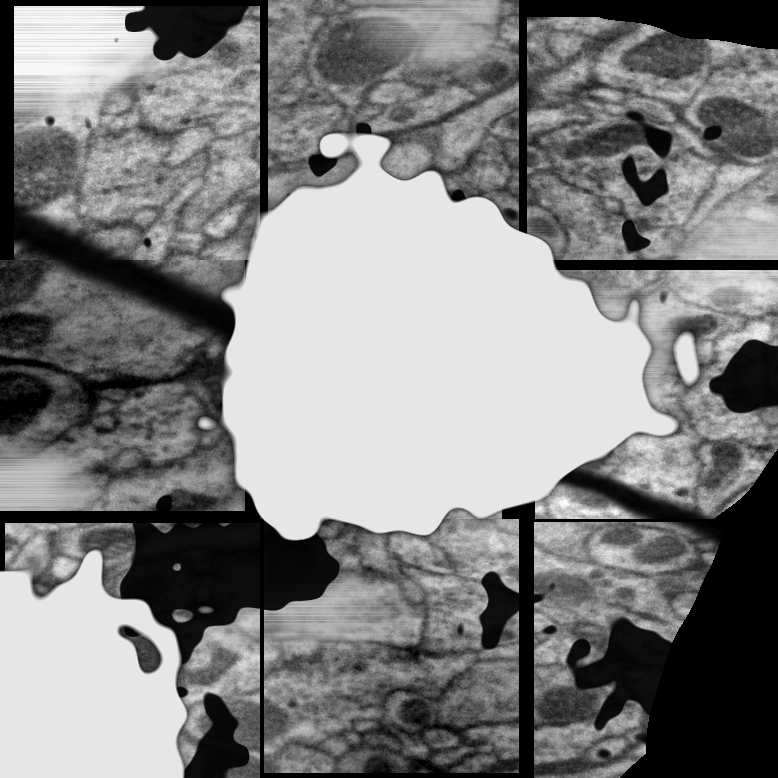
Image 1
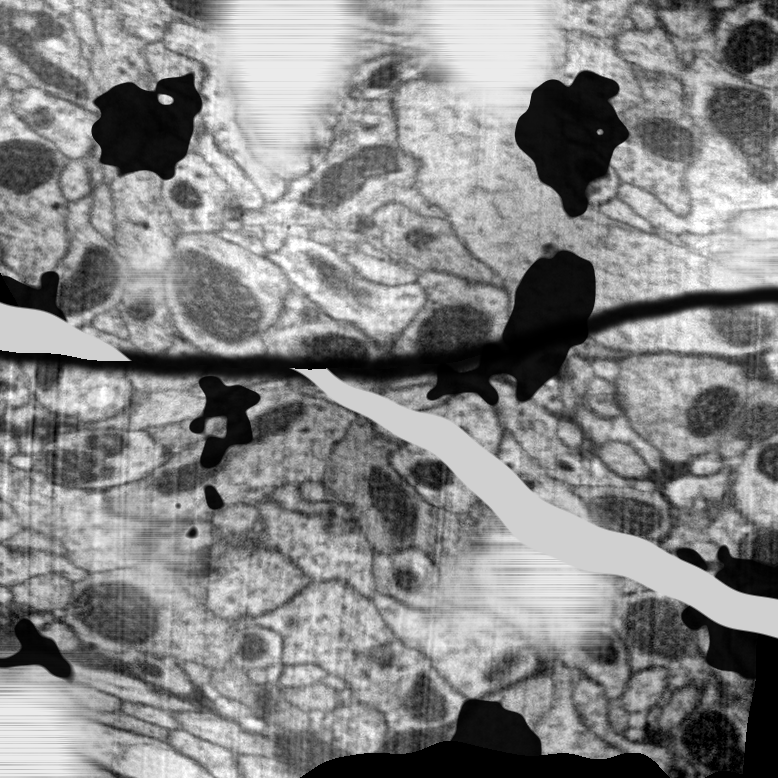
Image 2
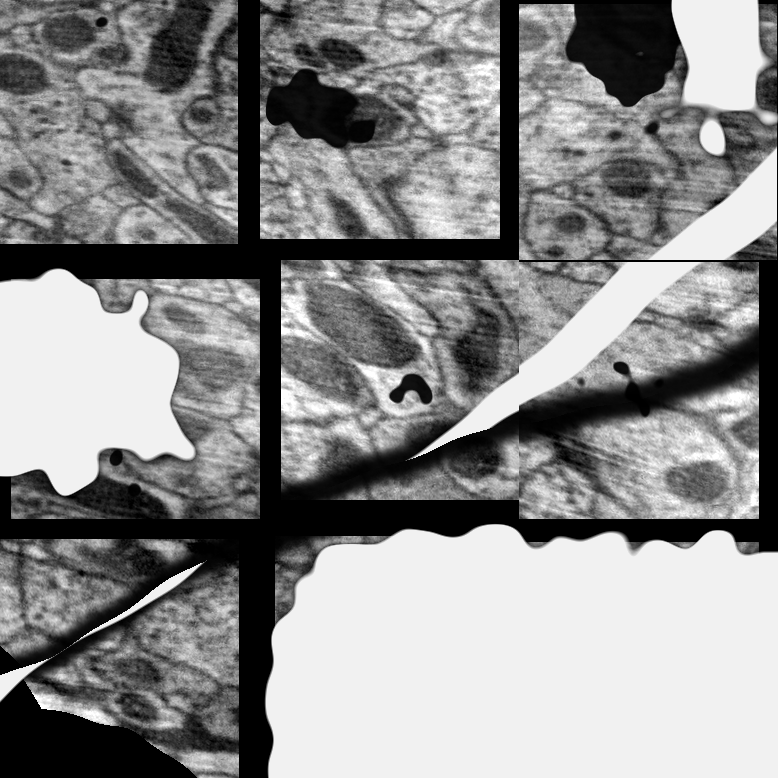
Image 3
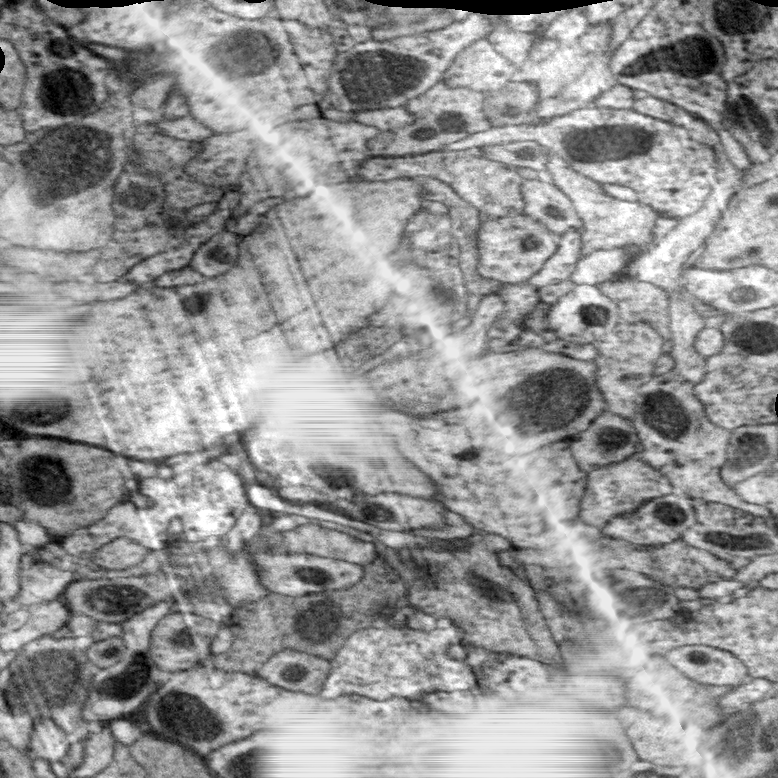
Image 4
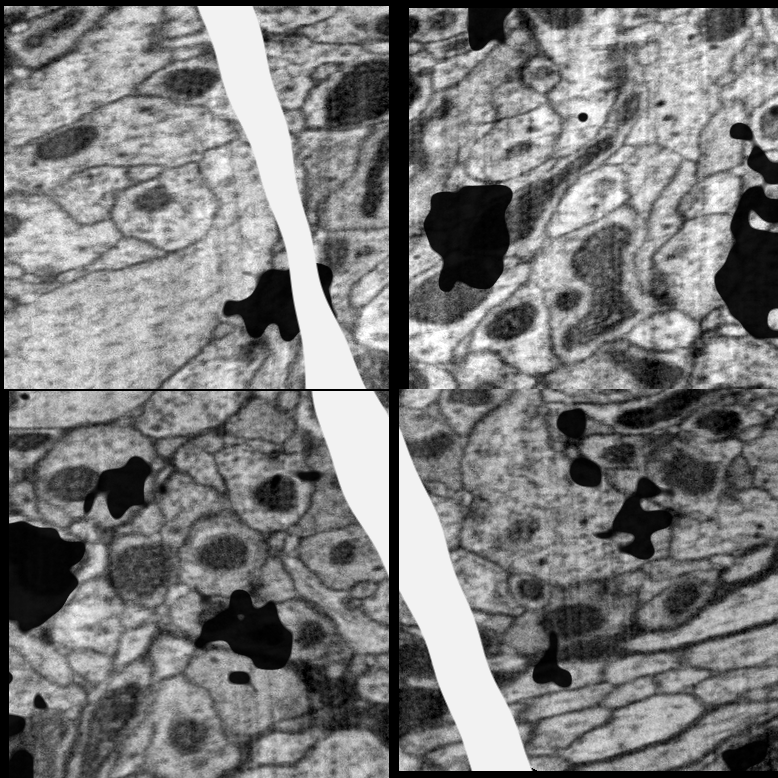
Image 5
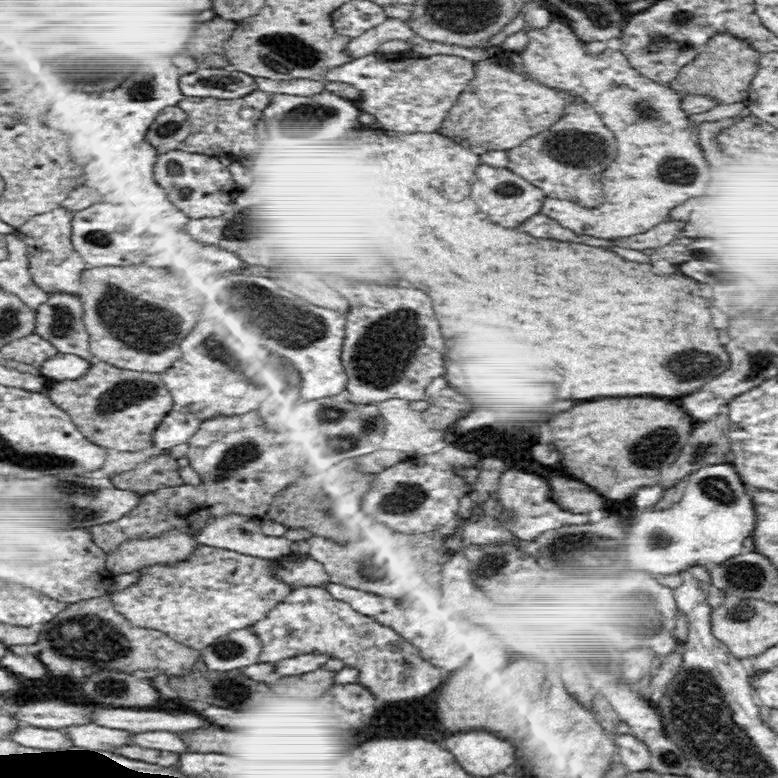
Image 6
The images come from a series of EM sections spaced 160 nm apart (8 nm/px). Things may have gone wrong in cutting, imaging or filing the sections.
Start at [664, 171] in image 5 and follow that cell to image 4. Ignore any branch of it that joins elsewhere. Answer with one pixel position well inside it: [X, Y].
[632, 348]

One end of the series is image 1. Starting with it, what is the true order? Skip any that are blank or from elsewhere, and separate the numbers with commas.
1, 4, 2, 6, 3, 5

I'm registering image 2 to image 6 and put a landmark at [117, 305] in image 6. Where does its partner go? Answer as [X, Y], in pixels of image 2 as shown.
[200, 281]

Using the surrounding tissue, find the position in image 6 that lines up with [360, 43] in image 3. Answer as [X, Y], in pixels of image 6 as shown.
[318, 44]

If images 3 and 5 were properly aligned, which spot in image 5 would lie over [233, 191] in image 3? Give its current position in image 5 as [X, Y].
[519, 155]

